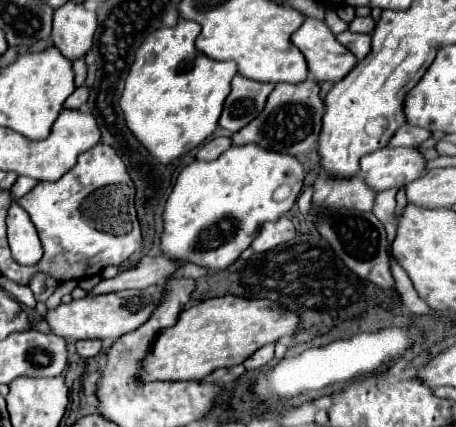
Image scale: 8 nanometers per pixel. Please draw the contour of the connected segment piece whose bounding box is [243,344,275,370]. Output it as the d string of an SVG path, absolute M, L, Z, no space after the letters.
M265 344L265 346L259 348L257 352L253 352L253 354L243 362L243 366L245 366L247 370L257 370L257 368L267 366L267 364L273 360L273 348L275 348L275 344Z

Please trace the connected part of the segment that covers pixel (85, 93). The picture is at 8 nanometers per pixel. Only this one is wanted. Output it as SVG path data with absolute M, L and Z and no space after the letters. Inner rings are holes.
M83 84L75 88L75 92L65 100L65 108L81 108L89 100L89 88Z

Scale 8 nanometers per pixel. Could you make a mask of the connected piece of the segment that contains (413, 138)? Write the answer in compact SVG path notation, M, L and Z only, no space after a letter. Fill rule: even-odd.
M405 124L397 130L397 134L391 138L391 146L421 146L427 138L431 138L431 132L419 126Z

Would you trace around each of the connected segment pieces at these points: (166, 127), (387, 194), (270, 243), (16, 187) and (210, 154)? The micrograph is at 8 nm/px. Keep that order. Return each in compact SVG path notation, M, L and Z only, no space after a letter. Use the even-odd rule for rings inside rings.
M183 18L171 28L161 26L151 32L135 52L135 62L131 64L131 70L125 80L125 90L119 100L129 130L161 164L173 162L175 158L193 150L213 134L221 116L223 102L231 92L231 80L237 74L235 62L217 62L195 48L195 38L199 36L199 32L201 26L197 22Z
M385 190L377 196L375 202L375 216L385 224L385 230L389 234L389 238L395 236L395 222L393 222L393 210L395 210L395 194L397 190Z
M281 216L277 222L265 222L257 234L257 238L251 242L253 252L265 252L275 248L277 244L287 242L287 238L295 236L295 226L287 216Z
M19 176L17 182L13 184L13 188L11 188L9 192L11 192L11 196L13 196L15 202L17 202L17 200L19 200L23 194L27 194L35 184L37 184L37 180L31 180L31 178L23 178L23 176Z
M223 136L213 138L213 140L209 140L209 142L205 142L205 144L201 146L201 150L197 152L197 160L205 160L205 162L215 160L215 158L221 156L229 146L231 146L231 138L223 138Z

